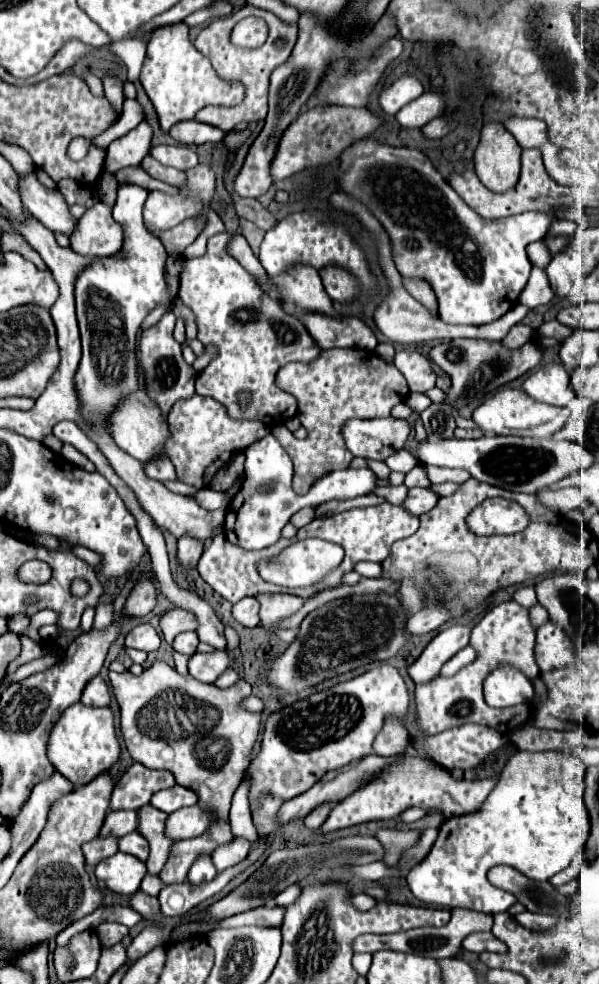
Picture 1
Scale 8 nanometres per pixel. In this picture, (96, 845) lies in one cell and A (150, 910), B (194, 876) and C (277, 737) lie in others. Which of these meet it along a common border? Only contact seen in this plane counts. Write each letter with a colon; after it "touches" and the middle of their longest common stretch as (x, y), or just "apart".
A: apart
B: apart
C: apart

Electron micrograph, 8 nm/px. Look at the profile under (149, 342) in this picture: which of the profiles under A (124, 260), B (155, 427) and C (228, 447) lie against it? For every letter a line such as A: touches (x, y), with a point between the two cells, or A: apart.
A: touches (136, 351)
B: touches (154, 403)
C: touches (176, 402)

